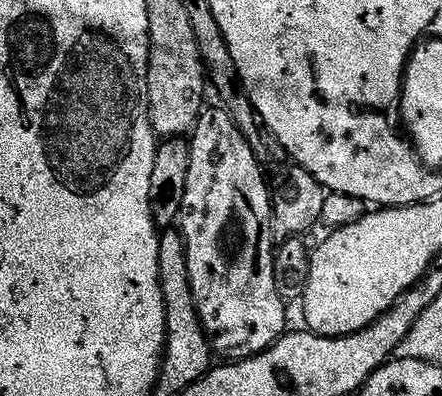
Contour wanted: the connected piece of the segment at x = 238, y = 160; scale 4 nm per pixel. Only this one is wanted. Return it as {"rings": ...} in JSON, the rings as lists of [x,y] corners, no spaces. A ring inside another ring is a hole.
{"rings":[[[221,108],[203,109],[189,139],[191,163],[184,190],[180,237],[186,245],[186,263],[198,320],[210,342],[210,349],[222,360],[241,360],[263,354],[287,333],[287,303],[276,292],[273,275],[276,235],[274,233],[274,204],[271,187],[266,187],[259,155],[236,128],[236,124]]]}

